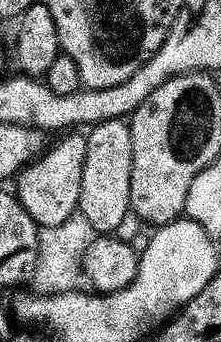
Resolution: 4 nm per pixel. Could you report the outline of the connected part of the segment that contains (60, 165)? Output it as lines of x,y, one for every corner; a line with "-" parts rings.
66,134
59,140
62,141
55,148
53,145
43,152
34,163
22,169
16,177
18,201
38,223
39,229
63,225
68,218
78,212
80,206
80,182
84,182
86,136

